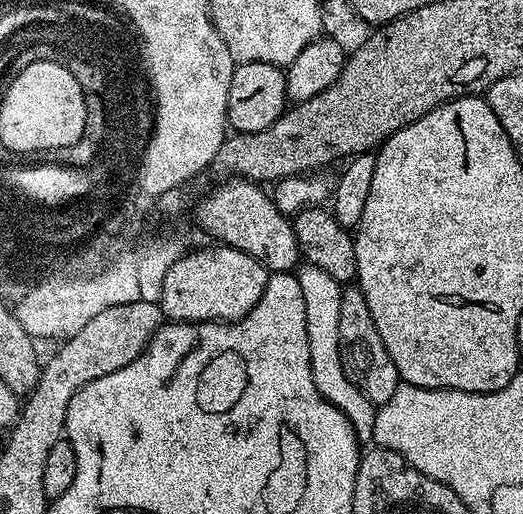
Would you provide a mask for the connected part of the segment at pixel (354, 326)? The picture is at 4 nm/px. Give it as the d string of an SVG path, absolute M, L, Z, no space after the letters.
M357 287L343 290L340 334L339 354L345 375L376 407L383 405L397 391L401 378L397 367L393 367L393 359L389 359L389 351L385 351L385 343L381 343L373 315L369 315L369 303L365 303L365 295Z

